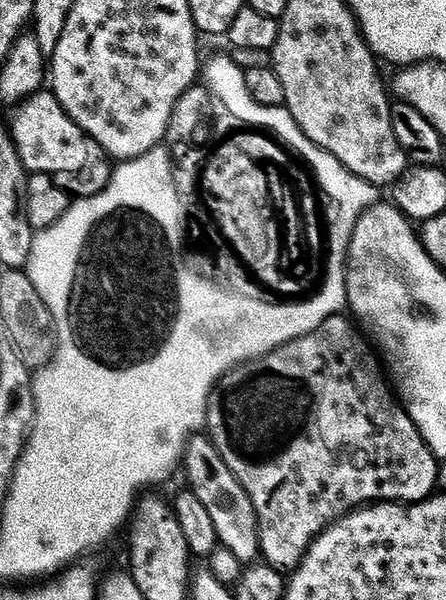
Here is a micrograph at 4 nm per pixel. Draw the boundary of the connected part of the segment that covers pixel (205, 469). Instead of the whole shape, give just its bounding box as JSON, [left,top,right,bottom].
[182,432,261,563]

